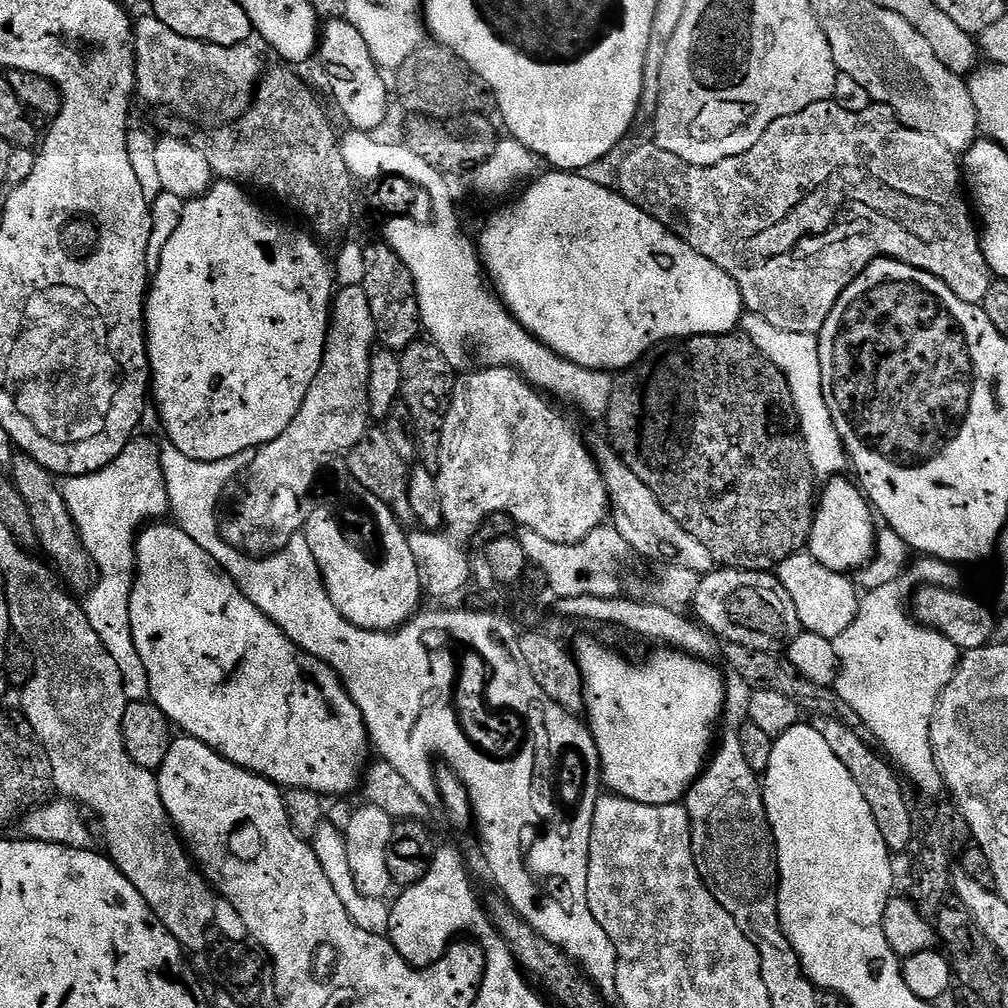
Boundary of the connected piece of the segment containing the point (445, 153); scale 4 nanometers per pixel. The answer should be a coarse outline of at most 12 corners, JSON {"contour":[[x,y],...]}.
{"contour":[[485,113],[415,114],[403,143],[445,174],[479,168],[500,141]]}

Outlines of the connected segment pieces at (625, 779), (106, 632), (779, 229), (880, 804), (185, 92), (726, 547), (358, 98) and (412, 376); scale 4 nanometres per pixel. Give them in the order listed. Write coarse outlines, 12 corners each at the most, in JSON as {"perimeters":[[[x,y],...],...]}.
{"perimeters":[[[584,636],[584,712],[609,793],[679,804],[724,712],[715,663],[635,668]],[[128,441],[60,493],[98,573],[82,607],[129,702],[137,535],[170,512],[159,443]],[[823,100],[618,191],[816,336],[881,258],[983,305],[957,153]],[[841,721],[814,726],[850,771],[889,851],[914,828],[895,769]],[[134,24],[136,91],[204,130],[241,120],[262,79],[251,43]],[[743,334],[657,344],[607,439],[725,568],[805,551],[788,379]],[[347,19],[323,25],[318,60],[353,129],[388,112],[385,73]],[[428,338],[399,353],[423,467],[440,468],[454,369]]]}

